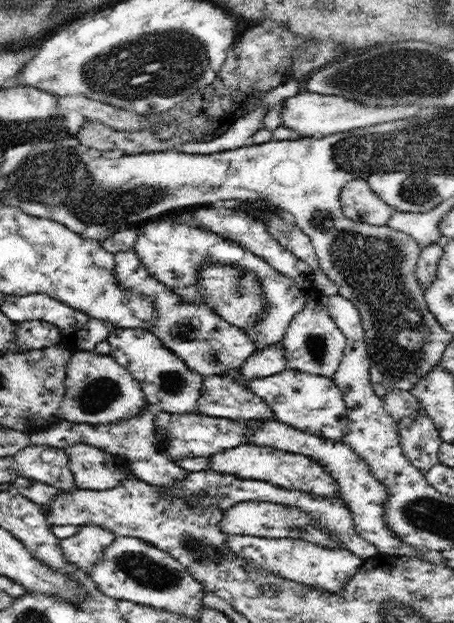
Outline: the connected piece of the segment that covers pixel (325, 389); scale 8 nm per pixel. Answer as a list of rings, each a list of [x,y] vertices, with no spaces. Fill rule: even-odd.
[[[241,368],[234,372],[227,372],[231,375],[233,373],[239,384],[252,390],[272,408],[277,421],[325,439],[343,441],[348,435],[347,407],[341,389],[335,384],[333,378],[327,379],[323,376],[305,373],[305,371],[288,370],[287,368],[271,376],[251,380],[243,377]]]

